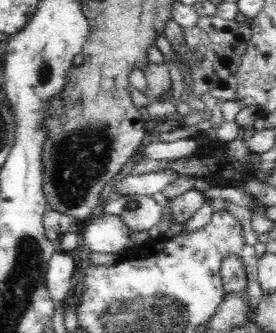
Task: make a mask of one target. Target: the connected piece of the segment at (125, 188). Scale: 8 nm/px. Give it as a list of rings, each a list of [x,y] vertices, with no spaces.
[[[156,171],[145,174],[132,174],[126,176],[115,186],[115,192],[112,196],[118,195],[154,195],[168,187],[170,183],[176,181],[180,174],[176,171]]]

